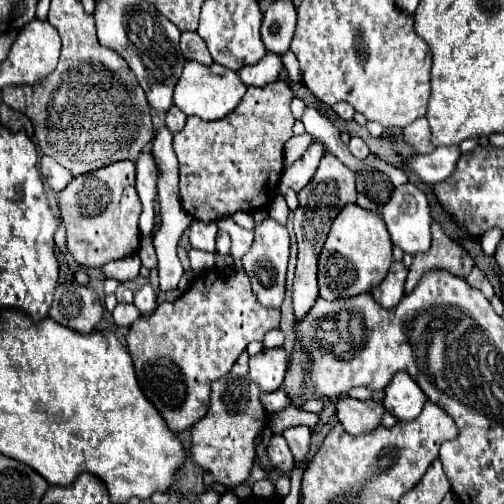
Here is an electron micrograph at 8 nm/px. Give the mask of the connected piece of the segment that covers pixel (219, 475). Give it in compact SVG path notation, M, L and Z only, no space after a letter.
M243 352L231 372L211 384L209 412L191 428L189 454L191 460L205 470L203 482L207 486L213 482L237 486L247 480L253 462L253 440L267 424L267 414L259 402L261 390L247 374L247 360L249 356Z

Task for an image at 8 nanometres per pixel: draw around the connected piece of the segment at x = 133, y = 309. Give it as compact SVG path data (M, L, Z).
M117 304L117 308L113 310L113 318L119 326L133 326L141 318L141 312L135 304Z

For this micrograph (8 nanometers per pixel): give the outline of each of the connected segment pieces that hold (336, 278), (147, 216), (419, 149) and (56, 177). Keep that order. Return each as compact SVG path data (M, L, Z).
M357 204L343 206L331 224L329 236L319 254L319 296L323 296L325 300L337 300L351 298L361 292L371 292L389 272L389 266L393 262L391 250L393 242L379 212L361 208Z
M143 152L135 164L137 164L137 192L143 204L139 230L143 236L151 236L155 224L155 198L157 198L159 170L153 154L149 152Z
M421 116L419 120L411 122L409 126L403 128L403 140L417 152L417 154L429 154L431 150L435 150L431 146L431 132L429 132L429 122L425 116Z
M47 156L41 158L41 174L45 176L47 184L49 184L55 192L61 192L61 190L69 184L69 180L73 178L63 166L59 166L53 158L47 158Z

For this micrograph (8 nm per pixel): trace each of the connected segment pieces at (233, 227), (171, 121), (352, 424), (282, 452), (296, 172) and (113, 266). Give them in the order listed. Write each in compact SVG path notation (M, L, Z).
M221 218L215 222L219 230L225 230L231 236L231 256L233 260L241 260L245 252L251 248L253 242L253 230L245 230L239 224L235 224L233 218Z
M171 106L171 110L167 110L167 128L175 134L175 132L179 132L179 130L183 130L183 126L185 126L185 114L177 108L177 106Z
M339 398L337 400L337 418L351 436L361 436L381 426L385 408L373 400L355 400Z
M275 434L267 446L267 454L269 454L269 460L273 464L275 470L279 472L289 472L293 468L293 458L291 458L291 450L285 442L285 438L281 434Z
M313 142L297 162L283 168L277 192L285 194L289 188L295 192L303 190L309 184L309 180L313 178L323 154L325 154L325 146L321 142Z
M135 254L135 258L123 258L123 262L109 262L101 270L105 278L113 278L117 282L129 282L139 276L139 268L141 268L141 260Z

